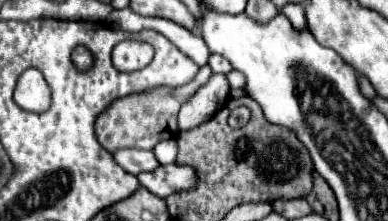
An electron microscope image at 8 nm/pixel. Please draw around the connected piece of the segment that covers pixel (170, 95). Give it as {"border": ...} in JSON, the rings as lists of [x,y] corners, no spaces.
{"border":[[[204,65],[196,73],[196,77],[182,85],[182,87],[152,87],[148,91],[140,91],[136,95],[120,97],[116,99],[100,117],[96,117],[96,139],[102,143],[104,149],[116,151],[122,147],[134,147],[134,149],[152,149],[158,141],[170,139],[176,135],[178,125],[176,125],[176,115],[180,111],[180,105],[196,91],[200,89],[208,77],[212,75],[210,67]]]}

